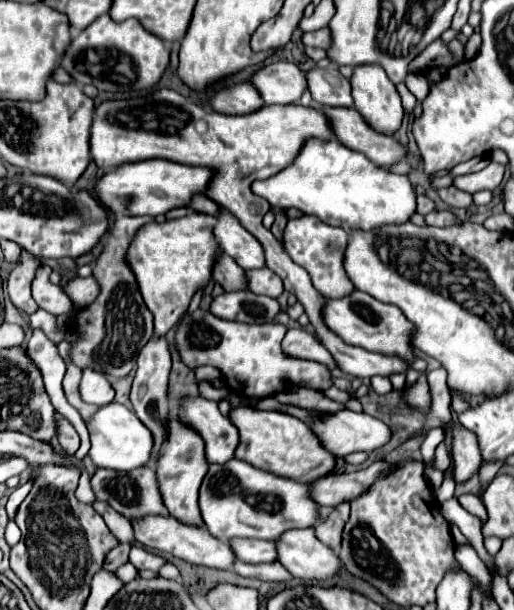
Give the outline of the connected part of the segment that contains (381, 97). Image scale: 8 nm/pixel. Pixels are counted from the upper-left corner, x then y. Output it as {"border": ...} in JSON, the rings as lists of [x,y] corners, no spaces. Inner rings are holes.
{"border":[[[358,65],[352,75],[354,109],[382,135],[394,135],[402,125],[402,103],[392,81],[378,65]]]}

